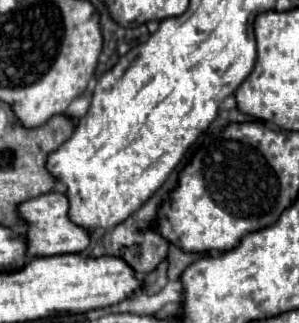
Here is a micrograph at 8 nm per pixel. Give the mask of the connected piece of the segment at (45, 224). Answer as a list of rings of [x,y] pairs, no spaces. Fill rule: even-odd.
[[[46,193],[36,199],[24,201],[20,207],[22,219],[28,223],[28,245],[32,245],[32,257],[42,257],[42,255],[64,255],[64,253],[80,253],[84,251],[92,239],[94,233],[72,223],[68,217],[68,197],[66,193]]]

